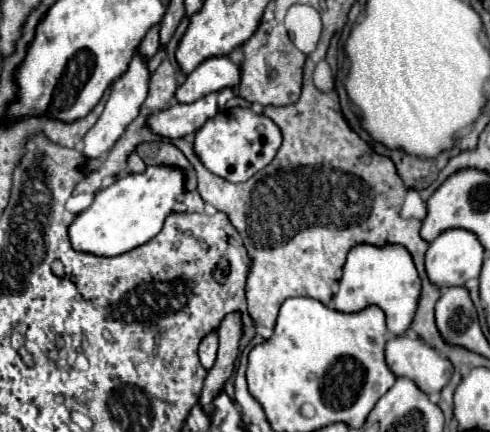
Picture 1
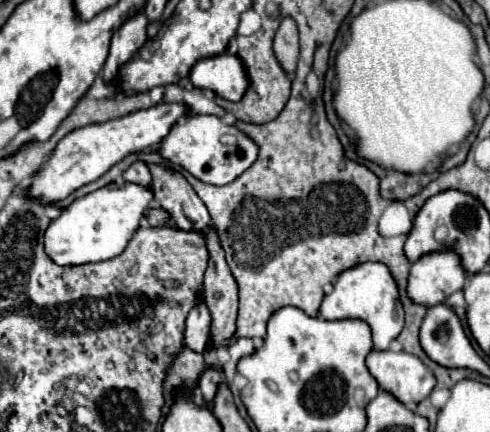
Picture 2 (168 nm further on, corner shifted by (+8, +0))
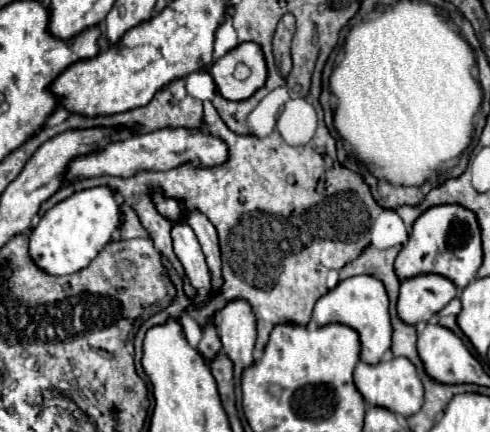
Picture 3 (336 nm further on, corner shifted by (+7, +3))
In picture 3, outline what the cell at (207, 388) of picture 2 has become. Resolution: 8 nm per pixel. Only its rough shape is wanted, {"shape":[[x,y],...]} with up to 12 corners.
{"shape":[[215,324],[203,328],[199,354],[209,362],[221,352]]}

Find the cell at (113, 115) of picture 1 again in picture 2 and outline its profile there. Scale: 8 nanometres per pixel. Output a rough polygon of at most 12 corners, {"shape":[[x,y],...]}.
{"shape":[[138,11],[112,35],[102,69],[116,81],[120,65],[146,43],[146,13]]}

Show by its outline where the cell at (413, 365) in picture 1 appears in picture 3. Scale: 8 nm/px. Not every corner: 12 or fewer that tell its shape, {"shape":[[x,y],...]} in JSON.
{"shape":[[403,356],[359,362],[353,378],[367,404],[415,414],[425,396]]}

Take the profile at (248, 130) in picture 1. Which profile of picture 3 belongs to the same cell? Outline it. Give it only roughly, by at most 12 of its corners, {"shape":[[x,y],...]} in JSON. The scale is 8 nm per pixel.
{"shape":[[161,128],[75,158],[67,180],[183,164],[217,168],[229,146],[203,128]]}

